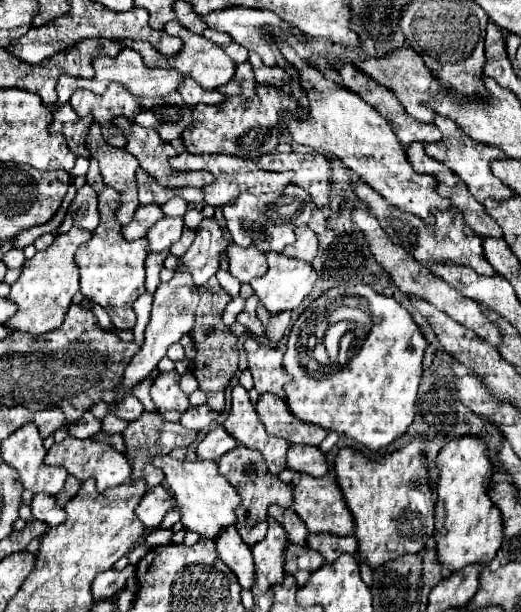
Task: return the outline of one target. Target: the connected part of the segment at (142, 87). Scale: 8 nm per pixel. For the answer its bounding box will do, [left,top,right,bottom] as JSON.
[94,48,184,98]

